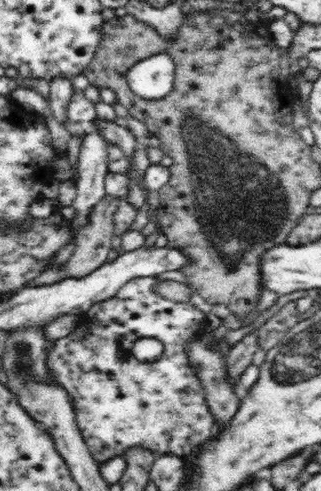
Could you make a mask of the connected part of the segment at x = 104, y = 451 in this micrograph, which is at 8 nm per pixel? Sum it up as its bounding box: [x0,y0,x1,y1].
[47,276,214,462]

